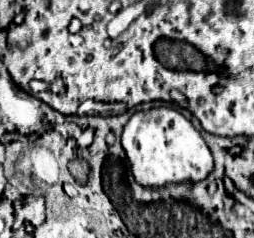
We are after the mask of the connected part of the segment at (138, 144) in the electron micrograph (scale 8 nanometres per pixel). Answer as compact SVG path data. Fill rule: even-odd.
M153 107L149 111L137 111L123 127L121 147L125 149L133 179L147 189L159 189L167 183L199 183L207 179L209 173L213 171L213 155L207 143L203 141L201 133L193 127L193 123L185 115L181 115L171 107Z

